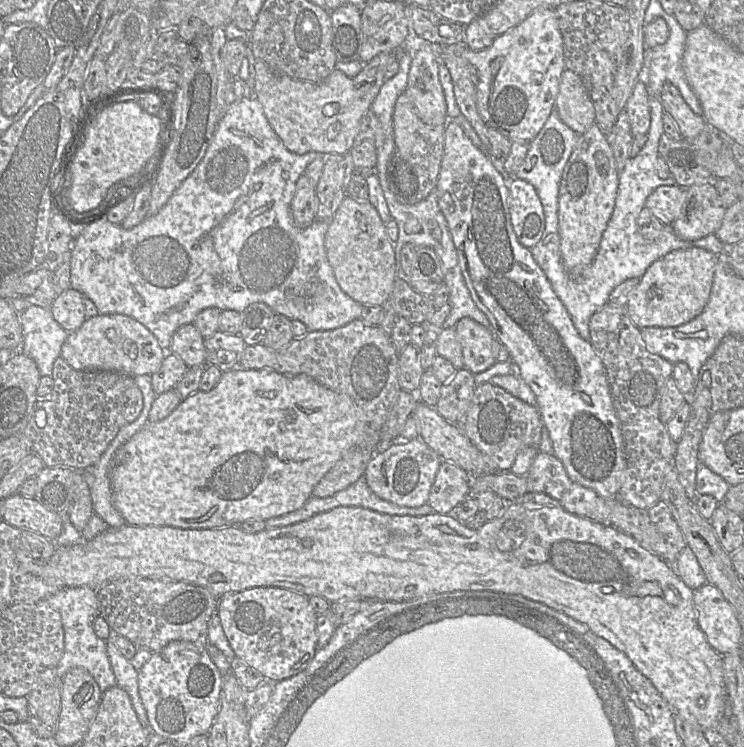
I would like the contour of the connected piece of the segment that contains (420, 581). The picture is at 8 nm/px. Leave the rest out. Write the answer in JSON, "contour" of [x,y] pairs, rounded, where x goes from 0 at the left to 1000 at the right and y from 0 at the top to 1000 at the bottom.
{"contour":[[[688,672],[684,680],[673,689],[653,697],[652,701],[642,708],[629,707],[609,688],[582,687],[565,692],[538,691],[509,687],[487,679],[461,677],[425,688],[417,695],[398,701],[382,705],[356,707],[344,714],[329,712],[319,703],[286,708],[246,708],[231,704],[177,704],[168,700],[163,705],[145,705],[122,723],[114,723],[95,731],[75,732],[71,743],[60,754],[56,756],[40,756],[40,767],[52,772],[66,783],[85,787],[108,784],[132,787],[141,779],[159,774],[230,775],[276,786],[292,801],[341,786],[367,784],[388,788],[413,799],[431,798],[444,807],[460,803],[546,805],[558,799],[614,790],[663,790],[684,795],[698,795],[714,803],[731,807],[790,837],[796,846],[812,854],[829,869],[840,874],[853,893],[875,912],[906,953],[935,975],[944,979],[957,979],[961,976],[978,944],[978,930],[973,910],[972,878],[954,865],[948,849],[938,837],[937,821],[931,806],[933,790],[927,788],[915,776],[899,752],[866,735],[848,718],[832,711],[824,704],[810,703],[789,693],[770,689],[758,683],[754,677],[708,679],[700,672]]]}

